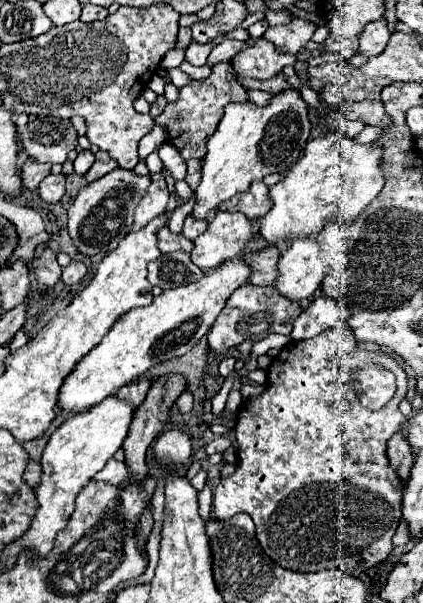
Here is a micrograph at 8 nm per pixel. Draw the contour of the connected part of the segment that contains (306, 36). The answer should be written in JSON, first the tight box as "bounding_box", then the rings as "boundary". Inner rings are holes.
{"bounding_box":[263,16,317,54],"boundary":[[[293,16],[293,20],[291,20],[289,24],[269,26],[267,32],[263,34],[263,38],[269,40],[269,42],[273,42],[279,52],[297,54],[297,52],[303,48],[303,44],[305,44],[307,40],[311,40],[315,28],[317,28],[317,26],[315,26],[311,20]]]}

